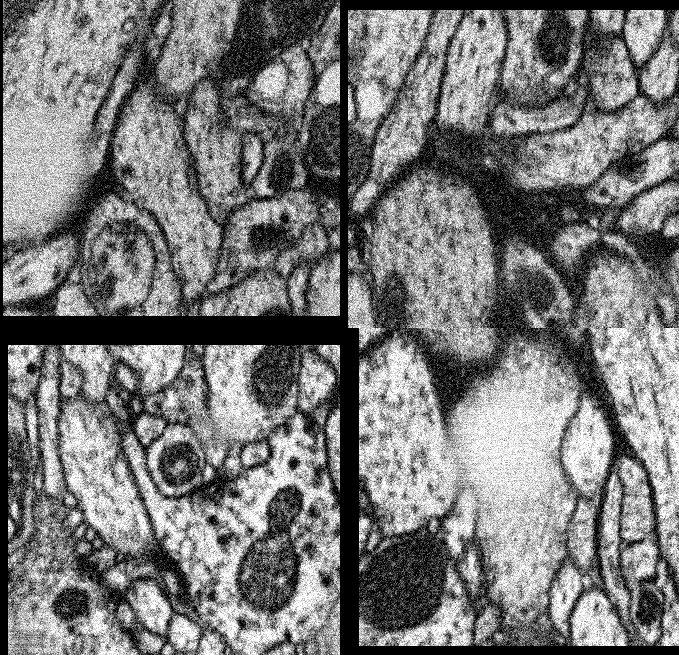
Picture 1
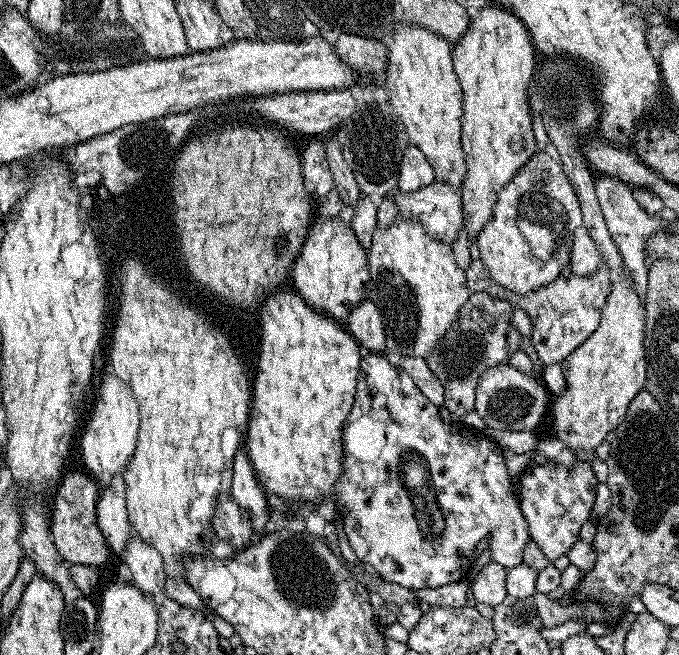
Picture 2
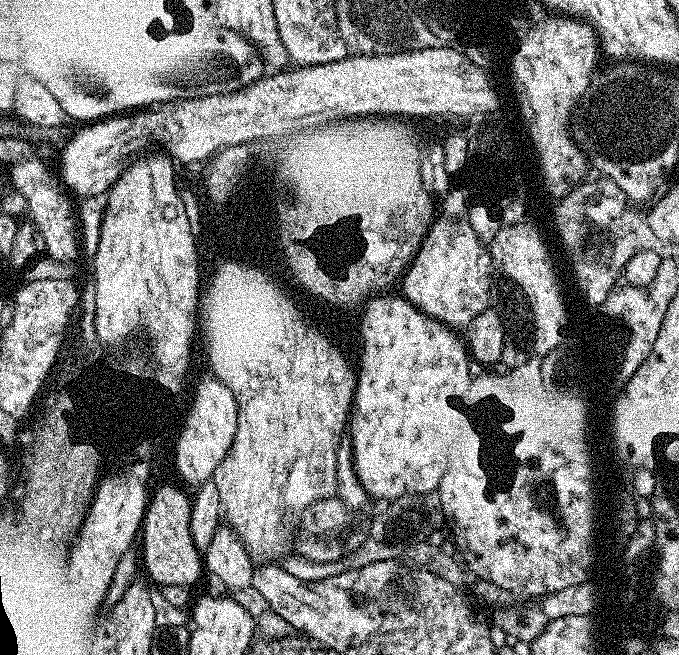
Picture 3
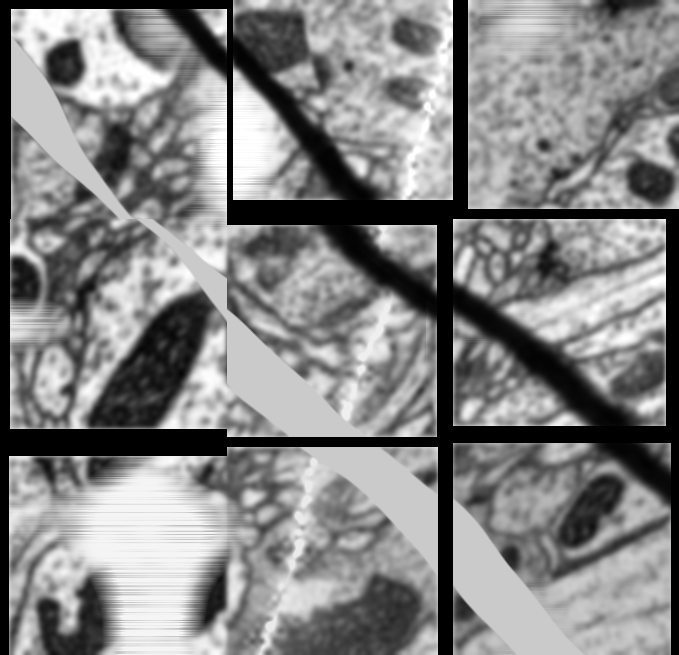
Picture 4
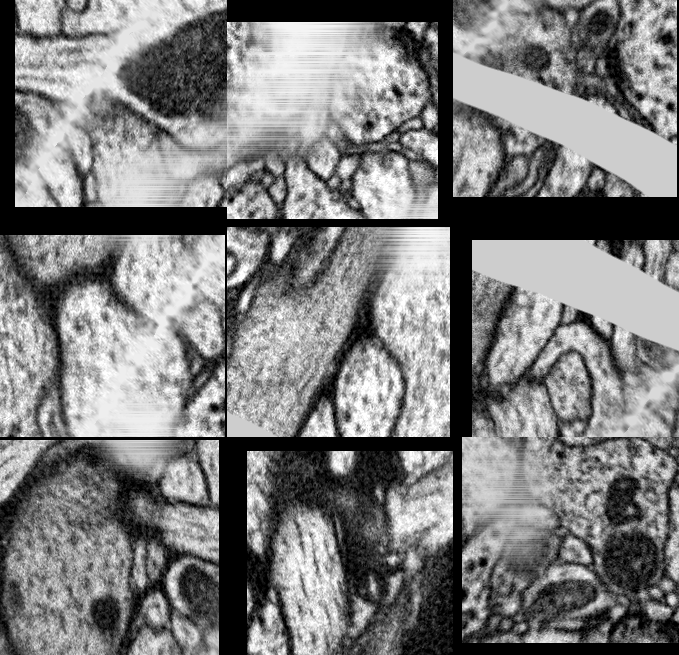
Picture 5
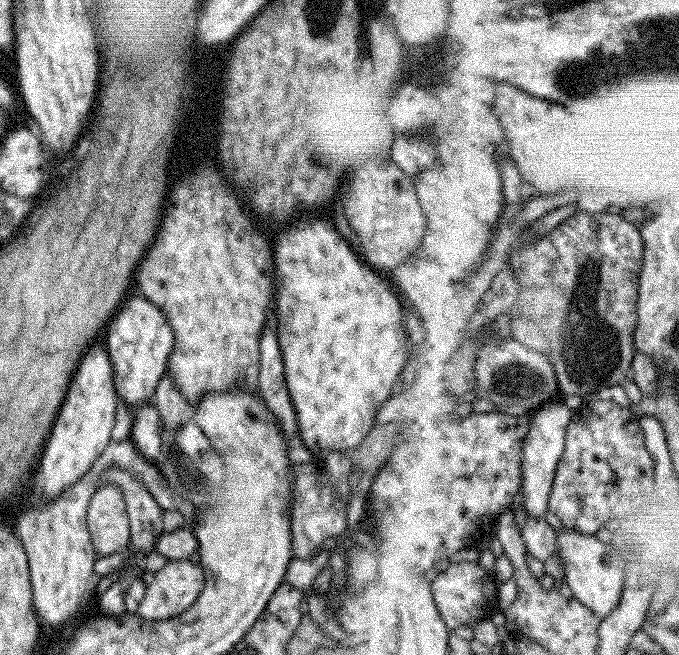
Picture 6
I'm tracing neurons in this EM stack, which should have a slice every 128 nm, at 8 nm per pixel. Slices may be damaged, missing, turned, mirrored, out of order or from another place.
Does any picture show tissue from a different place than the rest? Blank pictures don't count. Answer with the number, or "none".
4

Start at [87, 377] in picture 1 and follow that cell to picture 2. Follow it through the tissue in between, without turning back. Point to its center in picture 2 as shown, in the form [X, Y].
[586, 258]

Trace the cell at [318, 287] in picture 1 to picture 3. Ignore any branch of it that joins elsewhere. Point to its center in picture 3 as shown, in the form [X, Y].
[450, 278]

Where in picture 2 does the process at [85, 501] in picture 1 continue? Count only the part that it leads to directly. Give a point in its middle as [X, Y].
[607, 372]

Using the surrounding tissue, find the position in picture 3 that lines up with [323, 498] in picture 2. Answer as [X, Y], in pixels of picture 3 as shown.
[447, 516]

